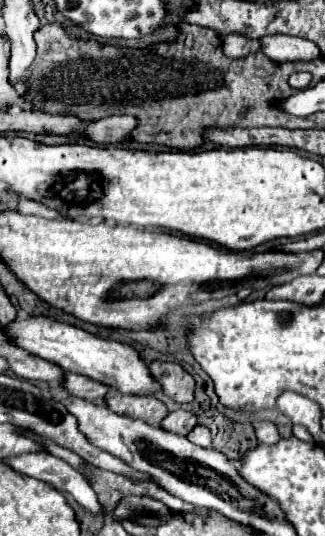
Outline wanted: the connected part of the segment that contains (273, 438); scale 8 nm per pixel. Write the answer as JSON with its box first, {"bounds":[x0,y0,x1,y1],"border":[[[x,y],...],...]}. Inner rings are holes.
{"bounds":[256,422,280,444],"border":[[[260,422],[256,424],[256,436],[262,444],[276,444],[280,440],[280,434],[276,430],[276,426],[272,424],[266,424],[266,422]]]}

